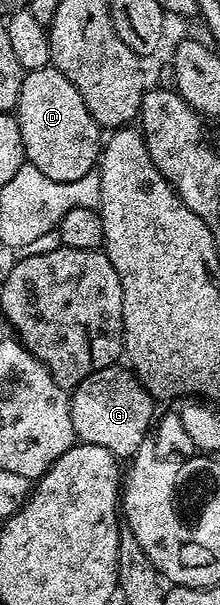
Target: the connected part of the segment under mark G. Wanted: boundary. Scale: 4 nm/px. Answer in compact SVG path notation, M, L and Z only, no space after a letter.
M116 363L101 371L93 371L93 375L81 379L81 383L70 390L71 418L75 436L82 444L105 447L105 451L109 451L117 459L130 459L148 440L157 405L149 390L140 383L134 372L127 367L122 369L121 366L122 364Z

